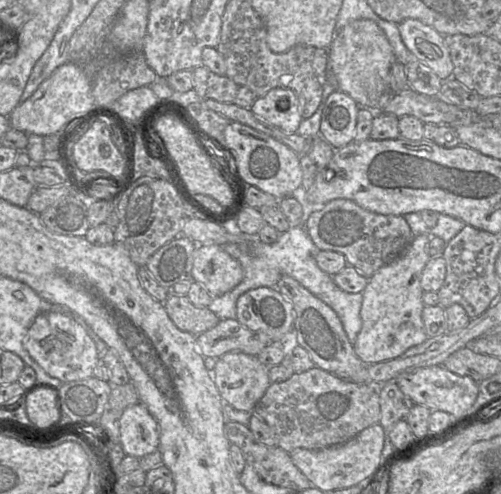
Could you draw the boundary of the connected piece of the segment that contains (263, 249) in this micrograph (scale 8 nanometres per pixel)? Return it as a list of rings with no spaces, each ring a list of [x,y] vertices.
[[[304,225],[291,226],[286,232],[279,233],[273,244],[265,244],[254,238],[249,250],[242,250],[237,244],[227,243],[221,246],[230,256],[236,259],[243,269],[242,281],[229,292],[214,297],[208,306],[219,319],[237,319],[236,302],[245,292],[259,287],[276,287],[282,276],[289,276],[298,281],[314,296],[327,304],[339,317],[348,340],[353,345],[362,328],[360,310],[363,302],[362,293],[348,293],[341,290],[333,277],[323,272],[316,262],[318,248],[309,237]]]

